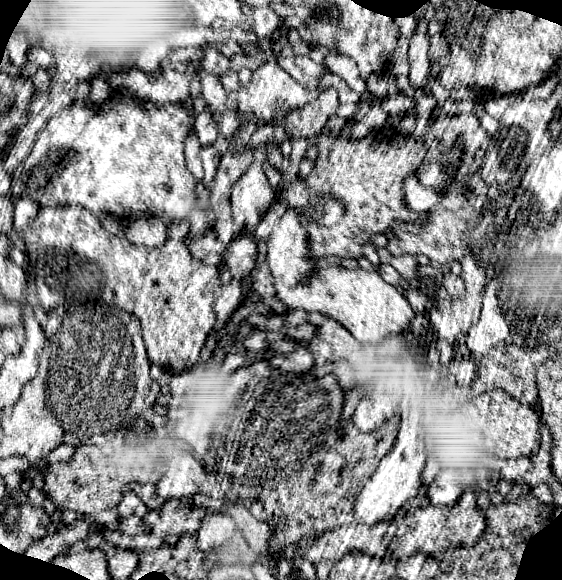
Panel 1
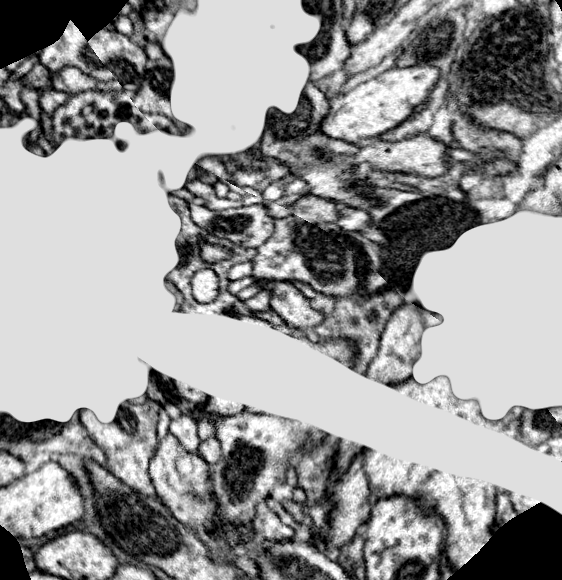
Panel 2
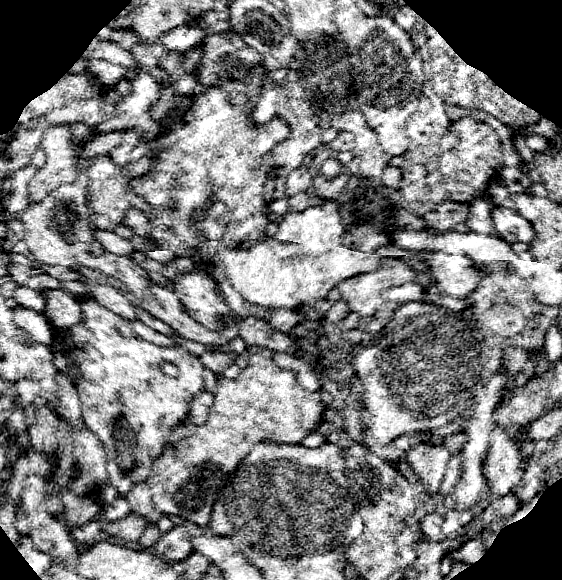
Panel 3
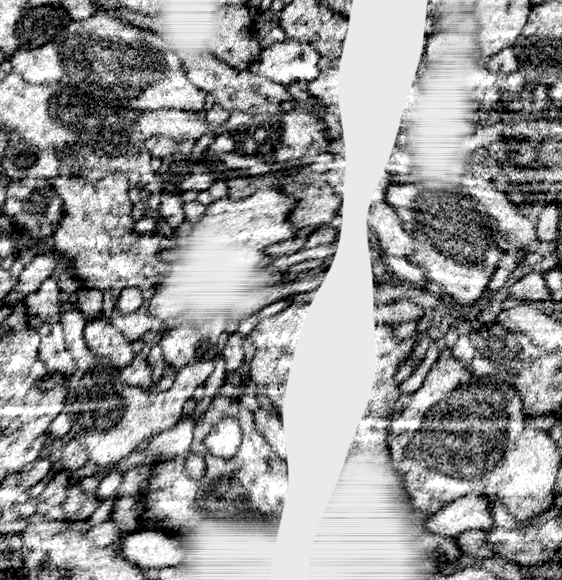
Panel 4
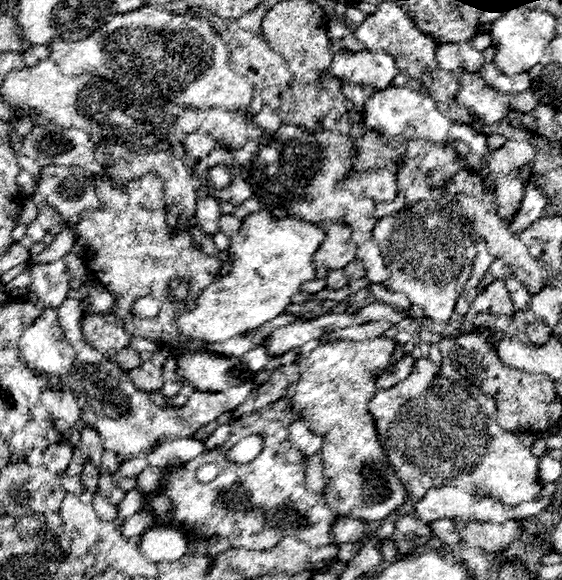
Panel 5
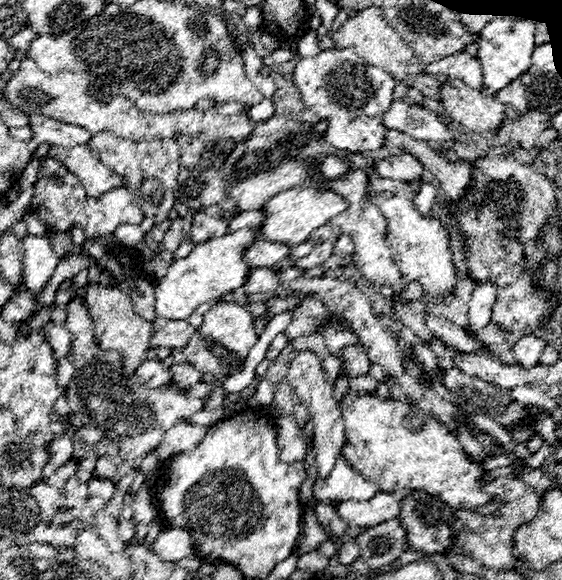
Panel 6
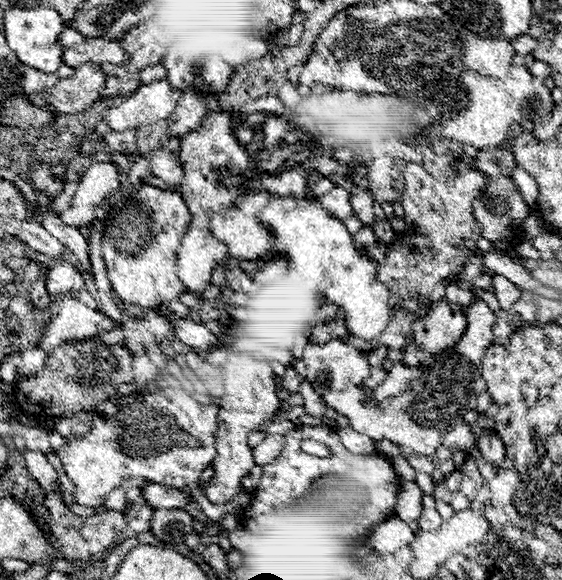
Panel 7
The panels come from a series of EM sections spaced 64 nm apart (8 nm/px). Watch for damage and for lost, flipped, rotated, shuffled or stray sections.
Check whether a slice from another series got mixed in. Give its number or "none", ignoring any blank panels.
2

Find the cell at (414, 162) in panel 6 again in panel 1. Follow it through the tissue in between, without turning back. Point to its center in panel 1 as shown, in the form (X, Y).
(385, 396)

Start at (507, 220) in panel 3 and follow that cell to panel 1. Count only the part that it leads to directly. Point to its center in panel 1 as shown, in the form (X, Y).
(444, 489)

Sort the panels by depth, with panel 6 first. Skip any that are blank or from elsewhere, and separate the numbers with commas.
6, 7, 4, 5, 3, 1

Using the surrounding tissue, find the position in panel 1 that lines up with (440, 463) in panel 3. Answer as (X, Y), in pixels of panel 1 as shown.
(188, 486)

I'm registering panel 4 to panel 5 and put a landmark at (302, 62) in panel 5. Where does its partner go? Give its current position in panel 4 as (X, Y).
(241, 65)

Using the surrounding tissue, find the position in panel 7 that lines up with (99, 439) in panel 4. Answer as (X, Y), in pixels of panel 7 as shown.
(437, 430)

